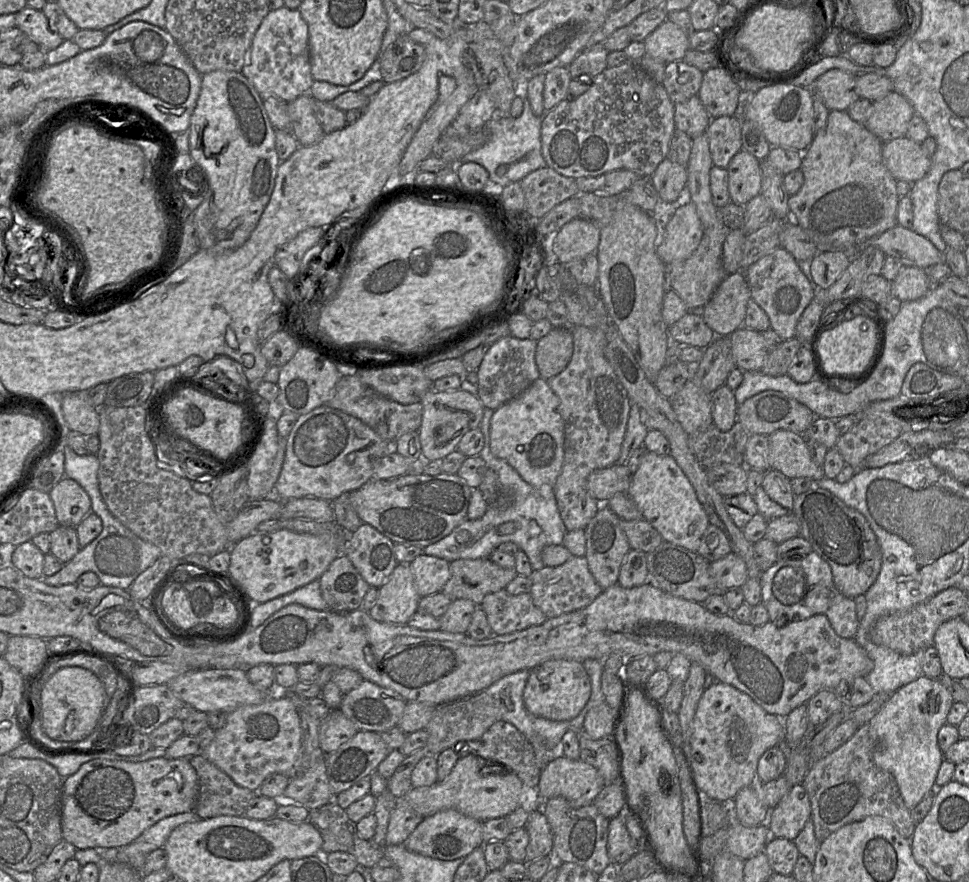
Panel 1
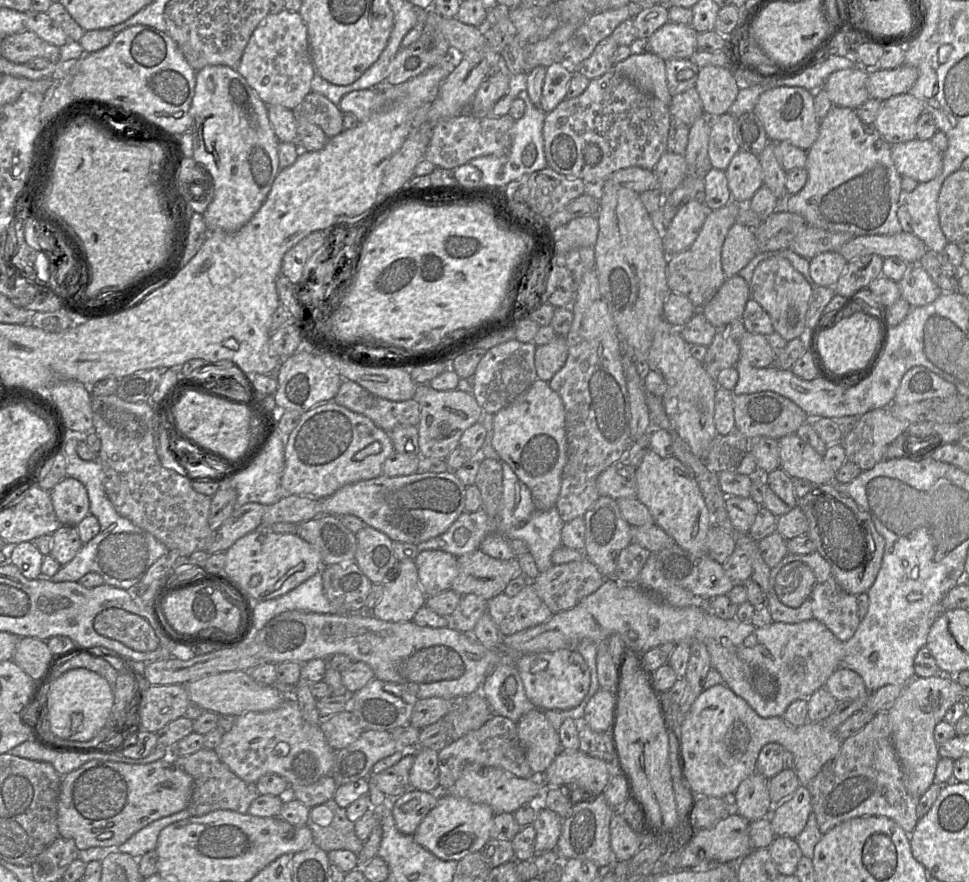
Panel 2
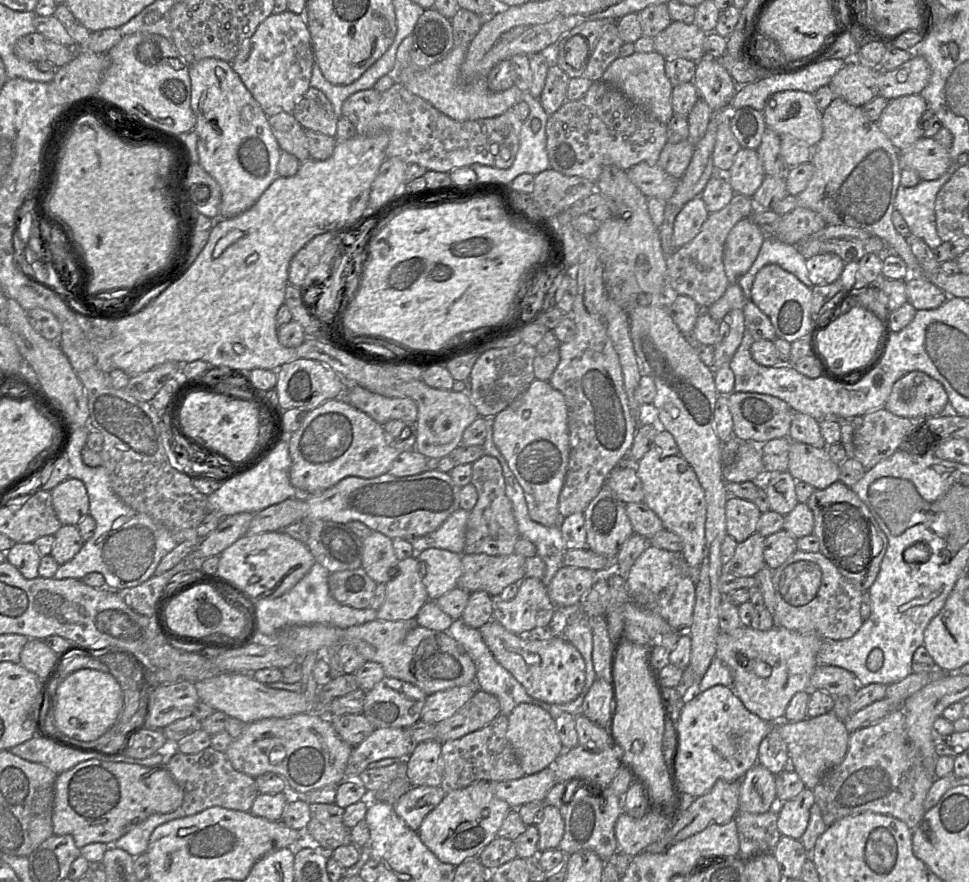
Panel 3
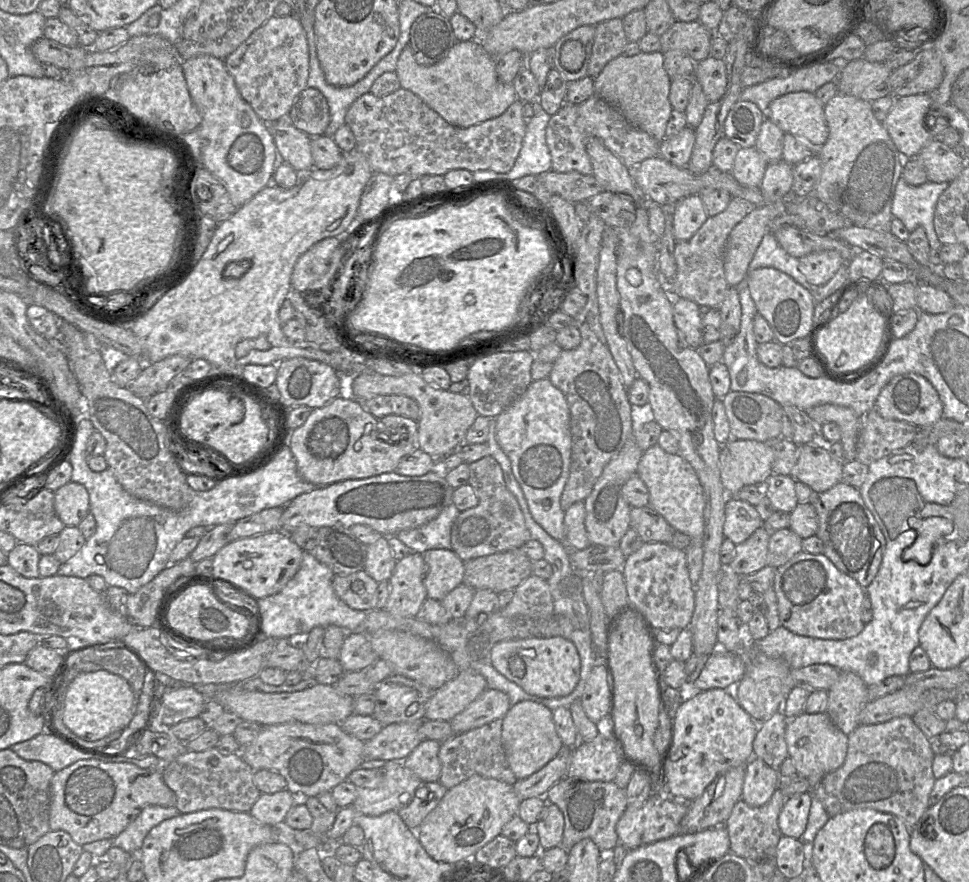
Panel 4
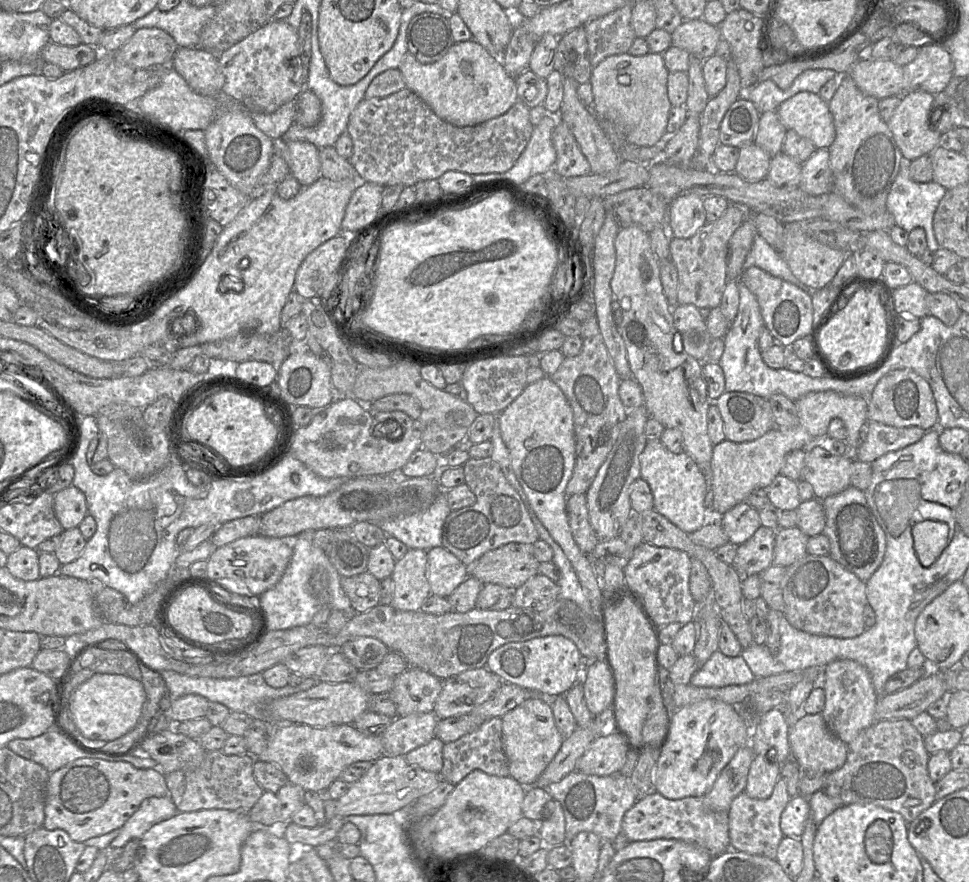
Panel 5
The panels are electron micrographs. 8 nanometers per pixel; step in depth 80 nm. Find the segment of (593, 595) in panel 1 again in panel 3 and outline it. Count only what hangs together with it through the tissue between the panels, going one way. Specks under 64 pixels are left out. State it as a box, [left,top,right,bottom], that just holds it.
[547,566,599,608]

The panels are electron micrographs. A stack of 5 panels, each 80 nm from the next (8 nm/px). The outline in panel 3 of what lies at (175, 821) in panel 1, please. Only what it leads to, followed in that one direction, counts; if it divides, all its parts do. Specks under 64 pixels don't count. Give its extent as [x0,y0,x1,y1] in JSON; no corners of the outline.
[110,808,186,857]

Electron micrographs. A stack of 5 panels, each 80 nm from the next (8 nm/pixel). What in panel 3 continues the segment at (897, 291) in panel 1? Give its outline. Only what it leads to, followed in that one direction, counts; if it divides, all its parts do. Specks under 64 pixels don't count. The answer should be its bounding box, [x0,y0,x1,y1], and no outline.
[905,277,949,310]

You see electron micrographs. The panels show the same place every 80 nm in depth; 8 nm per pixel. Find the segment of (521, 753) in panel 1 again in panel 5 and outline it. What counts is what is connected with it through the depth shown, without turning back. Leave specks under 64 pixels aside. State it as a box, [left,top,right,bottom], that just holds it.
[441,717,510,785]

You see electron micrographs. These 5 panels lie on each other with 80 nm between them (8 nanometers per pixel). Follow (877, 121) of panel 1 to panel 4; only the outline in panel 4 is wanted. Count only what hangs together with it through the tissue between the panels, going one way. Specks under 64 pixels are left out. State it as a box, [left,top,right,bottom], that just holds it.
[883,93,932,158]

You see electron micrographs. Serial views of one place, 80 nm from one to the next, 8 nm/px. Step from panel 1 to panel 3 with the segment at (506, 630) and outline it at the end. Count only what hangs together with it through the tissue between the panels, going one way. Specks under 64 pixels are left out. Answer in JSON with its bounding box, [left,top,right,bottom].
[493,577,556,636]

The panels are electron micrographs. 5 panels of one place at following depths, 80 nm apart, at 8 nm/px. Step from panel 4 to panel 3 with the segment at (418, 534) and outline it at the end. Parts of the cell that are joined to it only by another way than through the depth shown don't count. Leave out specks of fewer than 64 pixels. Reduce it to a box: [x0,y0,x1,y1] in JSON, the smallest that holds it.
[410,508,469,555]

